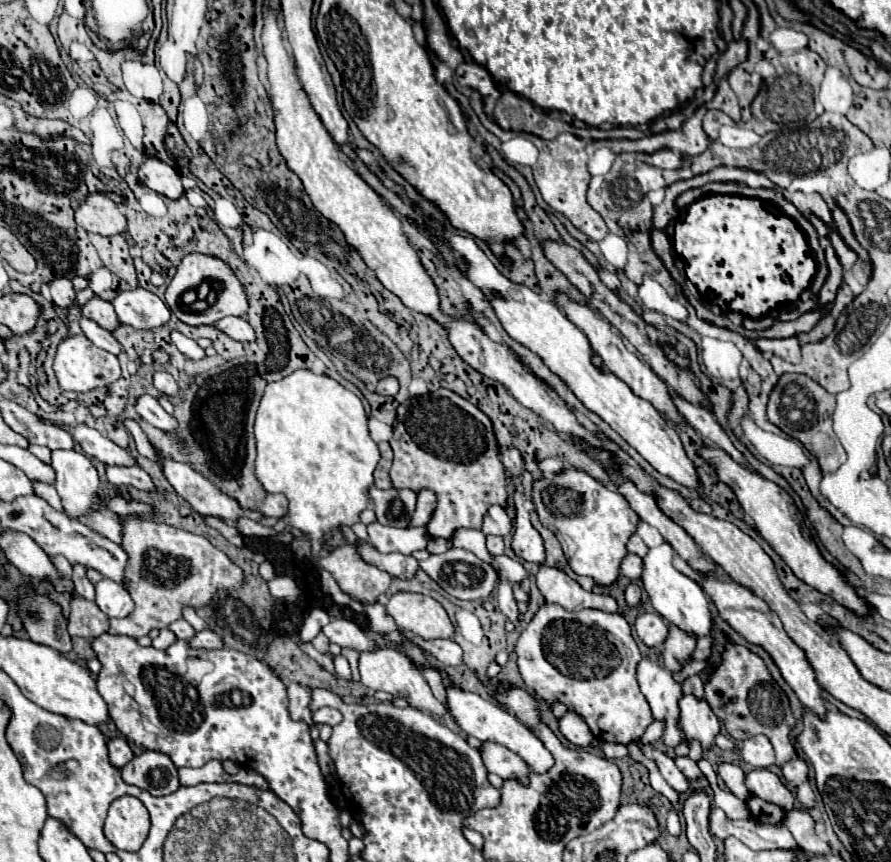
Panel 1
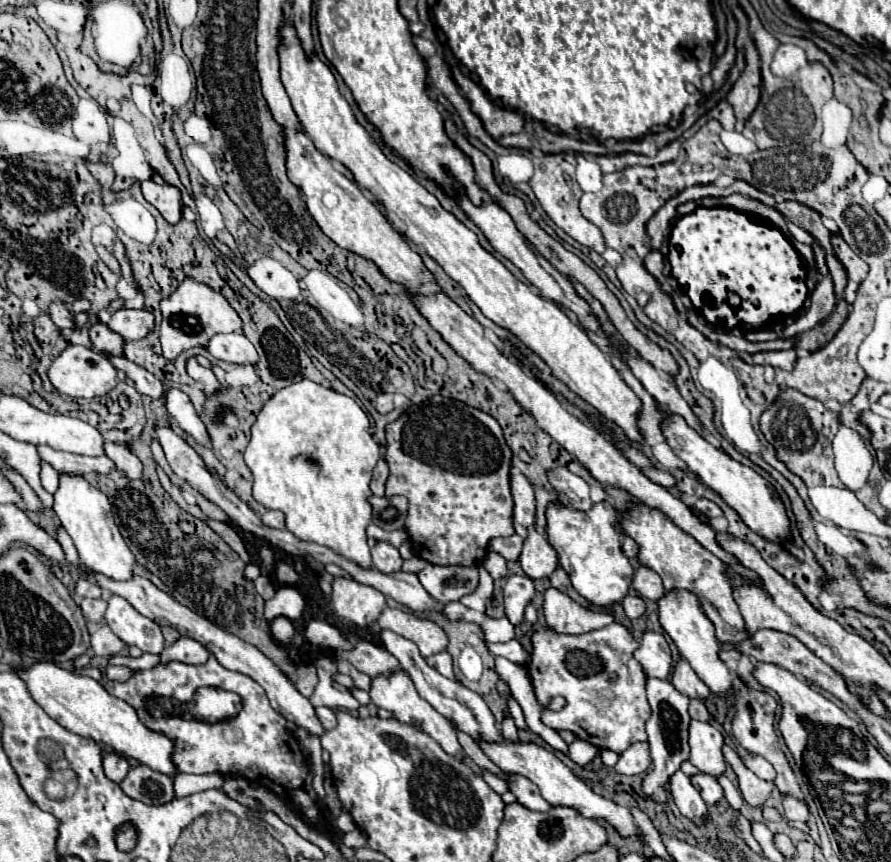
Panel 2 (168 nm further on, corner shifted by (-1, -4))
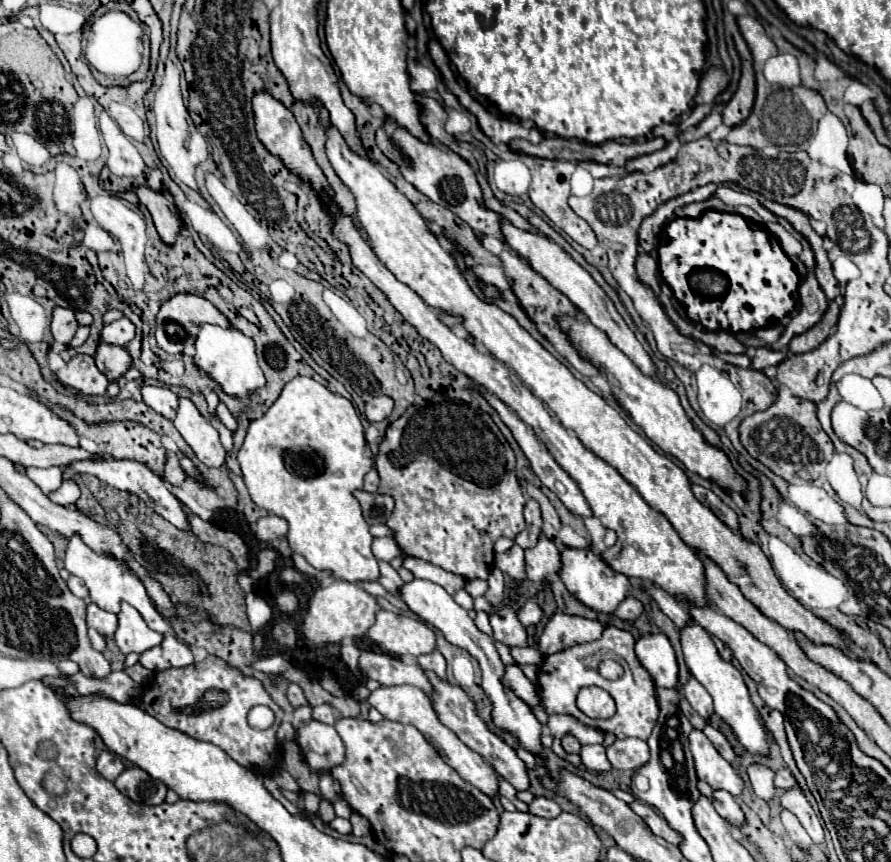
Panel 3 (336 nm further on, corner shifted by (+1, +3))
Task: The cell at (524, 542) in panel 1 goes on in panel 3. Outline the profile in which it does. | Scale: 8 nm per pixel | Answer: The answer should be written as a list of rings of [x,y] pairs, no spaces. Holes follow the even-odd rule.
[[[540,537],[538,545],[532,547],[532,551],[526,551],[526,575],[530,581],[542,581],[560,569],[560,551],[550,539]]]

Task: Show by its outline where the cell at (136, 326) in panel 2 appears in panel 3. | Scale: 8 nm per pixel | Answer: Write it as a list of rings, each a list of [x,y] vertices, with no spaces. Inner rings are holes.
[[[122,317],[122,319],[118,319],[110,325],[104,325],[102,337],[100,337],[102,343],[118,345],[118,347],[126,347],[126,343],[132,341],[132,339],[134,339],[134,325],[126,317]]]

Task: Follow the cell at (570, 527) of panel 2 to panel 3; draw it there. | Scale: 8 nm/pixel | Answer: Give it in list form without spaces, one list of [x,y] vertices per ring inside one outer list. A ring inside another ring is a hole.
[[[566,547],[562,551],[562,569],[558,575],[566,589],[570,591],[570,595],[574,595],[582,605],[594,609],[596,613],[614,613],[618,605],[626,599],[630,587],[626,575],[616,575],[616,571],[604,567],[604,563],[600,563],[600,557],[594,555],[590,549]]]

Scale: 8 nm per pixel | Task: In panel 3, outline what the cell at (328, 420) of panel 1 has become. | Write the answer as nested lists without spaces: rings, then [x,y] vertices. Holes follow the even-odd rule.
[[[310,377],[292,379],[274,401],[274,405],[248,427],[242,449],[238,451],[238,463],[242,467],[244,483],[252,495],[252,501],[288,521],[288,543],[294,553],[300,553],[314,569],[328,571],[332,579],[348,583],[378,581],[380,569],[372,555],[372,535],[364,523],[360,503],[354,499],[354,491],[362,489],[364,475],[372,469],[372,459],[366,451],[364,429],[354,405],[342,395],[330,393],[324,385]]]

